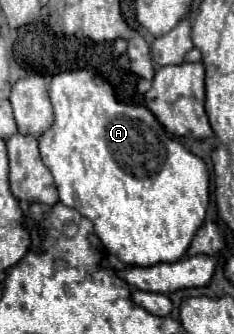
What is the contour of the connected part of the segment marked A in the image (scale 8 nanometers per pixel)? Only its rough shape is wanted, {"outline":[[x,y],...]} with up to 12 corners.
{"outline":[[93,69],[39,151],[127,265],[183,259],[205,163]]}

